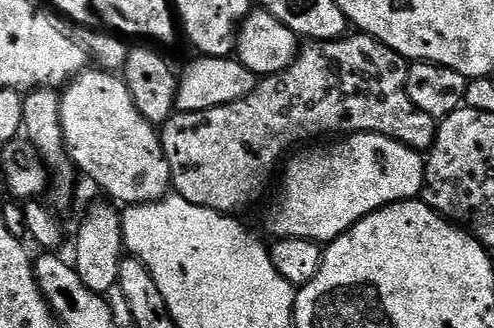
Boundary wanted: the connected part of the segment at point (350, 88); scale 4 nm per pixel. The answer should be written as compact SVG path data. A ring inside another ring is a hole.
M350 32L341 38L333 38L327 42L315 42L310 40L299 49L298 54L294 57L294 63L291 64L288 69L283 70L281 74L272 74L263 77L261 81L259 81L256 89L244 100L236 100L236 104L212 108L211 110L205 110L205 112L188 112L187 114L175 112L171 114L170 119L161 123L160 137L162 139L162 151L168 160L170 185L173 193L183 197L184 200L188 200L194 205L214 209L216 212L226 215L237 215L237 210L246 210L253 202L261 200L262 193L266 190L266 181L269 180L270 173L273 172L274 165L276 165L278 161L281 163L291 151L306 144L301 144L301 142L306 142L309 138L318 138L321 134L334 134L330 136L383 134L392 140L396 140L400 144L404 144L408 148L419 152L428 152L436 140L439 119L428 116L428 112L420 112L420 108L416 108L416 104L412 104L412 100L408 96L408 88L406 87L407 65L407 59L401 58L392 48L388 48L382 42L377 42L375 38L371 38L370 35L361 32Z

